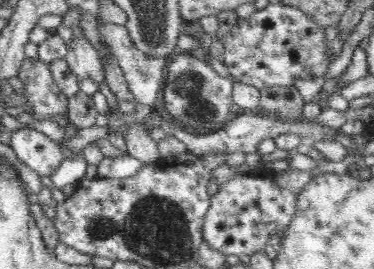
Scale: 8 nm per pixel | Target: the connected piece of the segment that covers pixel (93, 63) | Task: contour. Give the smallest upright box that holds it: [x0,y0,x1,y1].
[65,36,105,84]

